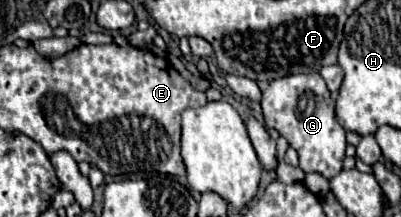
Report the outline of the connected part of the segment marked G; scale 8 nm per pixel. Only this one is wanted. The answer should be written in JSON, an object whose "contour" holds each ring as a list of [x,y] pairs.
{"contour":[[[300,73],[288,75],[282,79],[270,81],[262,91],[262,113],[266,127],[276,129],[292,149],[300,155],[300,169],[304,173],[320,173],[326,179],[332,179],[342,171],[344,149],[346,149],[346,131],[336,119],[334,101],[326,89],[324,79],[318,73]]]}

